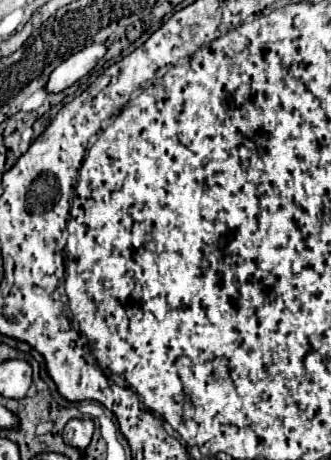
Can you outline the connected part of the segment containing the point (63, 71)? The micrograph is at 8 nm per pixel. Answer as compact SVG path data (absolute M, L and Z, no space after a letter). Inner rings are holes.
M91 44L91 46L83 48L81 52L73 54L69 60L61 62L53 70L53 74L47 82L47 92L63 92L65 88L69 88L73 82L77 82L87 72L91 72L93 66L105 56L105 52L107 52L105 44Z

